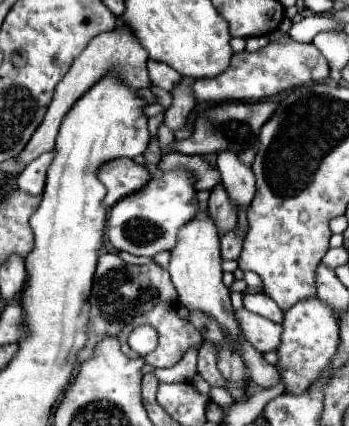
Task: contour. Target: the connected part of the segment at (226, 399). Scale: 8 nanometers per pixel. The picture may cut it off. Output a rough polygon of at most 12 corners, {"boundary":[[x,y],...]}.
{"boundary":[[211,387],[213,402],[228,408],[234,399],[224,388]]}

